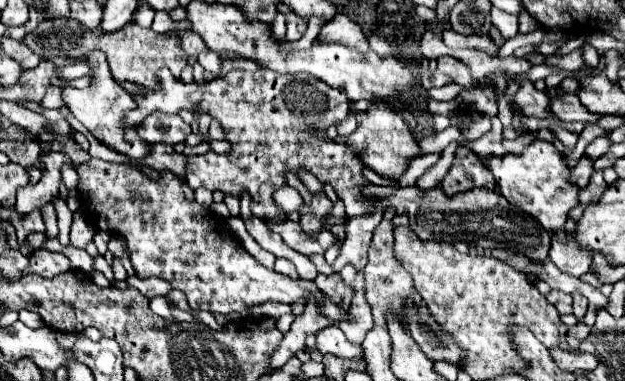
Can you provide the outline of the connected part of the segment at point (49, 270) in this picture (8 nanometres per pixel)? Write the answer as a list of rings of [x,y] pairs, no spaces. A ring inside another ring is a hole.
[[[38,251],[38,253],[32,255],[32,265],[26,269],[26,273],[36,273],[36,275],[42,275],[42,277],[54,277],[54,275],[60,275],[60,273],[70,269],[70,261],[64,253]],[[36,255],[44,255],[46,259],[42,263],[36,263]]]

